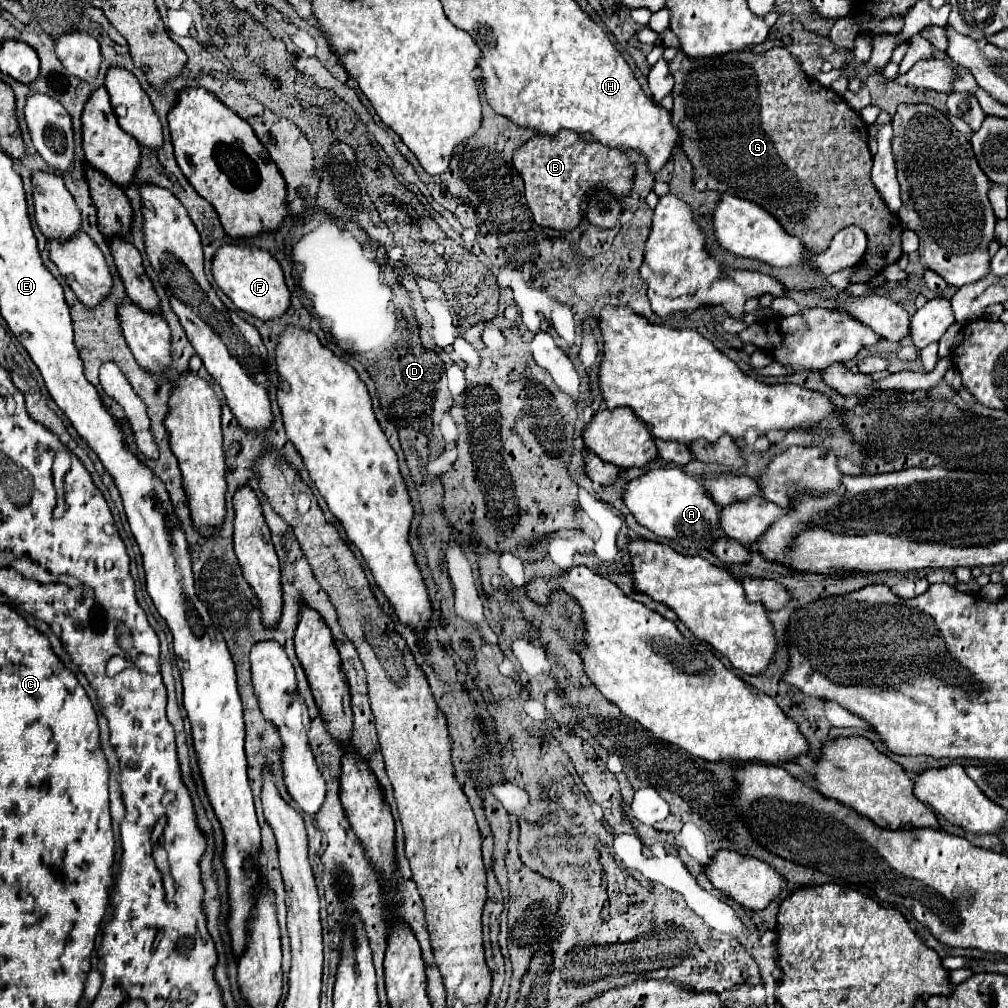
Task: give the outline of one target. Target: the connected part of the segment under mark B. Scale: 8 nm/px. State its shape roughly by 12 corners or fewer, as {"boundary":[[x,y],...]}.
{"boundary":[[574,130],[514,150],[538,226],[572,230],[592,188],[628,196],[624,150]]}

